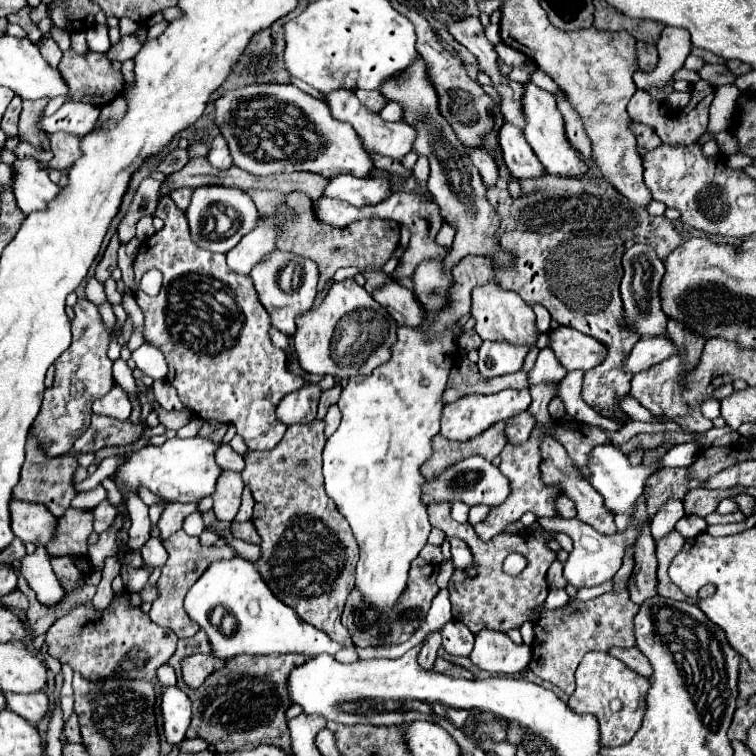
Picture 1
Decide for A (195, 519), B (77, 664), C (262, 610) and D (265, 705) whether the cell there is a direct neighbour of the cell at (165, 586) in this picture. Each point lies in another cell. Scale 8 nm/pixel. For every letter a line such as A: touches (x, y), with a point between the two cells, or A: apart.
A: touches (188, 534)
B: touches (162, 625)
C: touches (194, 583)
D: touches (190, 636)

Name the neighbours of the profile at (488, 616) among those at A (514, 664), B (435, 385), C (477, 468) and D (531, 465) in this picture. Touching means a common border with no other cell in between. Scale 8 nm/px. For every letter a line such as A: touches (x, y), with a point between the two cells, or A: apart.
A: touches (491, 629)
B: touches (428, 517)
C: touches (440, 502)
D: touches (480, 538)

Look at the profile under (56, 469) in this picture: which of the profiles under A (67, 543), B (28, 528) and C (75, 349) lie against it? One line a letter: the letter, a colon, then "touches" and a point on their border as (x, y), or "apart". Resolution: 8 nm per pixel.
A: touches (64, 512)
B: touches (37, 503)
C: touches (46, 454)

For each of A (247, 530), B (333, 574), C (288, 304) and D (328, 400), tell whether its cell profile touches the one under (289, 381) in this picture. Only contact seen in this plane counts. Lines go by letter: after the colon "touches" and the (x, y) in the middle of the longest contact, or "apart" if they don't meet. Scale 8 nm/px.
A: apart
B: touches (271, 447)
C: touches (260, 300)
D: apart

